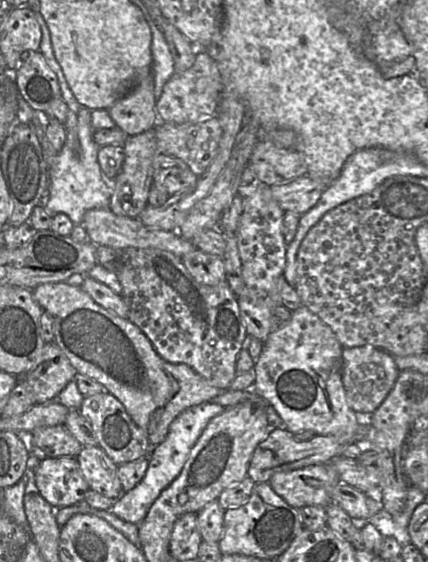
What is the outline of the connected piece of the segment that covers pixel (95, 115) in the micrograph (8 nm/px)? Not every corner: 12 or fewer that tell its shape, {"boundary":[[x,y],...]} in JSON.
{"boundary":[[80,108],[80,153],[64,144],[49,167],[43,204],[77,225],[109,208],[114,179],[98,161],[95,129],[108,110]]}

